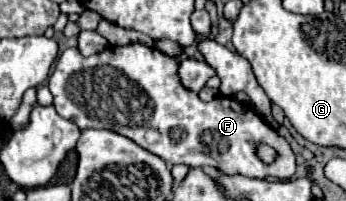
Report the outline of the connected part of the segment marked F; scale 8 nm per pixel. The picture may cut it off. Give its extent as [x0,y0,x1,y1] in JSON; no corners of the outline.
[49,43,295,179]

